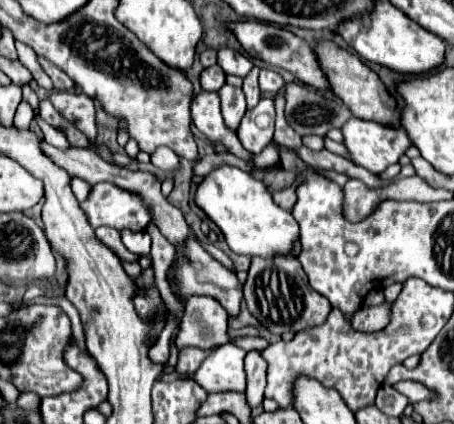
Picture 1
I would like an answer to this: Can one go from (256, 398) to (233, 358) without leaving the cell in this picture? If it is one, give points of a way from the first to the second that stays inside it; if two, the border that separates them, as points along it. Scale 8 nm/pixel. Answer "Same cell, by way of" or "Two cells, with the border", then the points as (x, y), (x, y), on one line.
Two cells, with the border (244, 393), (244, 391), (246, 390), (246, 372), (244, 363), (246, 353)

